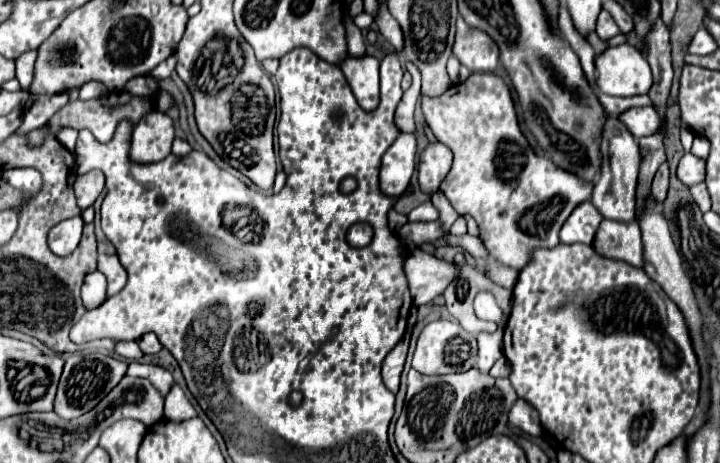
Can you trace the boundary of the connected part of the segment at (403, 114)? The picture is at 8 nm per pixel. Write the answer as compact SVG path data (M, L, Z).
M411 62L406 63L407 70L412 74L412 86L410 86L410 92L404 92L398 108L396 108L396 128L400 132L416 132L416 124L414 124L414 108L416 108L416 102L418 102L418 96L421 93L421 74L418 68Z

